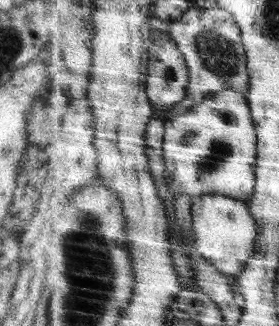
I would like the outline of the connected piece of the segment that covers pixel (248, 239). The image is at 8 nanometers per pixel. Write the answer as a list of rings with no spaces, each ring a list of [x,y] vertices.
[[[206,194],[193,201],[193,219],[195,248],[222,272],[234,278],[241,275],[257,252],[257,238],[261,234],[260,225],[257,224],[257,217],[249,202],[222,194]]]

